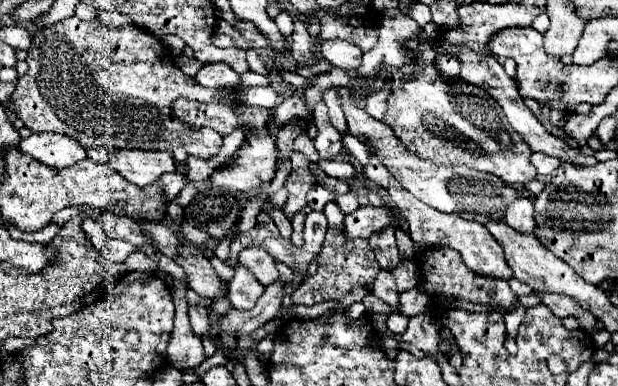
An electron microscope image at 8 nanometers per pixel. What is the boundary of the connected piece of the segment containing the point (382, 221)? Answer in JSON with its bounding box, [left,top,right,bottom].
[341,205,401,241]

